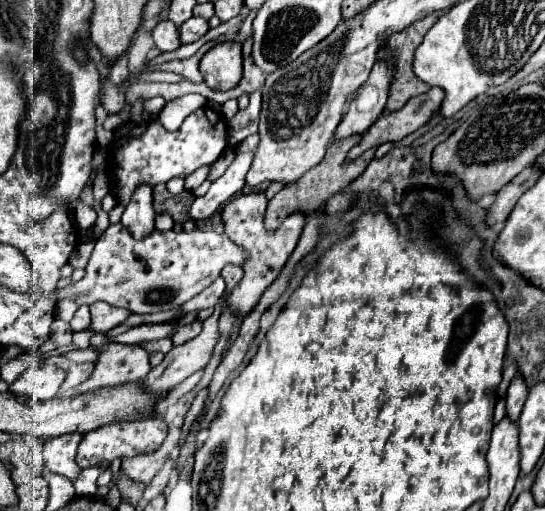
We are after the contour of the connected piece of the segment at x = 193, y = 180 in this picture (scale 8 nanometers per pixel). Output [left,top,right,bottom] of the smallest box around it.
[184,165,212,191]

